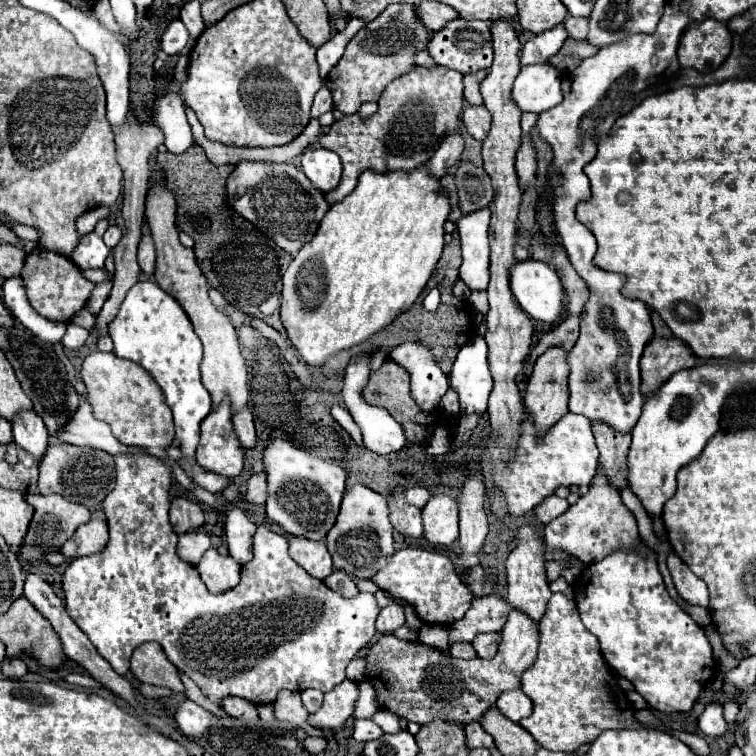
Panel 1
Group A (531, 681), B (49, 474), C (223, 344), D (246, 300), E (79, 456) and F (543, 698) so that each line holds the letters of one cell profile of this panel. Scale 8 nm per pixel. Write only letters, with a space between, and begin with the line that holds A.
A F
B E
C
D

